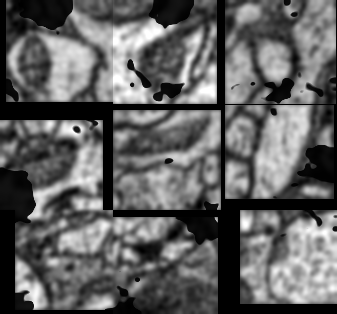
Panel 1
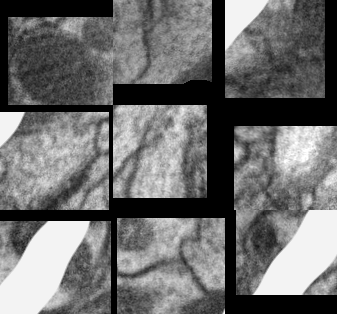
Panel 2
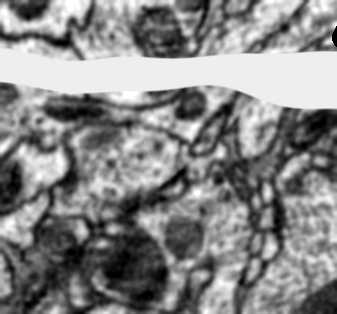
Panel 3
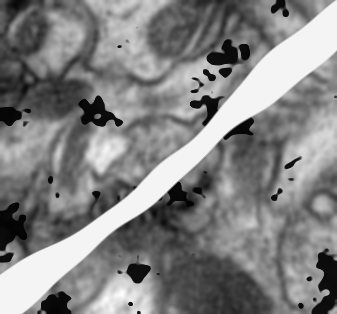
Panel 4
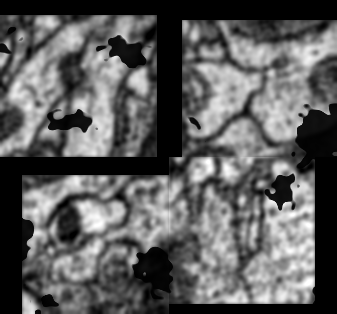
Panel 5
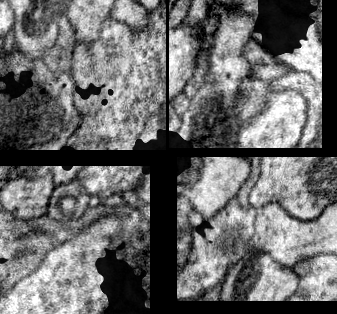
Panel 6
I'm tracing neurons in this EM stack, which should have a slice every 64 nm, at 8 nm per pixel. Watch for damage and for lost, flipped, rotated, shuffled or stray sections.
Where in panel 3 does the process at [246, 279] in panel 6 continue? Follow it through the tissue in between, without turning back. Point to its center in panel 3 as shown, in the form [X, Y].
[23, 174]

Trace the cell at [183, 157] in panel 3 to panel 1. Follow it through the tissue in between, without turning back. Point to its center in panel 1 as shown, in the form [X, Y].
[212, 175]

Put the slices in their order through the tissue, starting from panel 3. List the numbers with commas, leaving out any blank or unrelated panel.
3, 2, 5, 1, 4, 6

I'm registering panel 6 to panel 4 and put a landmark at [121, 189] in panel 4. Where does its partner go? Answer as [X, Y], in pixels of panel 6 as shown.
[83, 199]

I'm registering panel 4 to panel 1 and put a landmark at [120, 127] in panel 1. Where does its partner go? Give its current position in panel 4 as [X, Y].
[126, 84]

